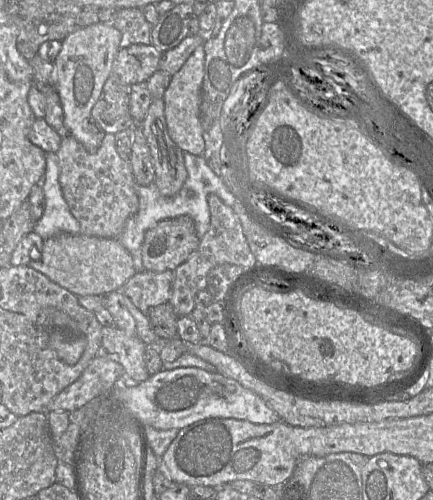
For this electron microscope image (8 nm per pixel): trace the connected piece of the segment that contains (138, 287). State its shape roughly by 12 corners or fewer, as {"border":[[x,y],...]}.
{"border":[[174,271],[136,272],[121,291],[141,312],[169,302]]}

